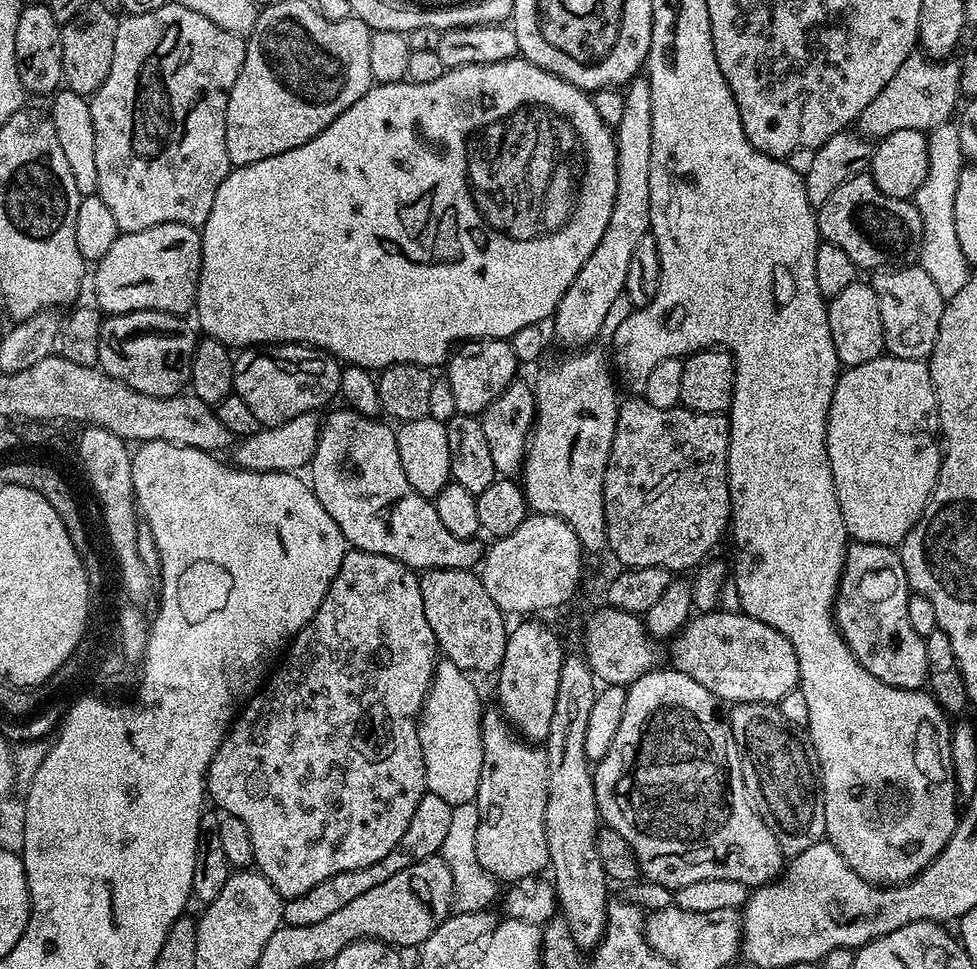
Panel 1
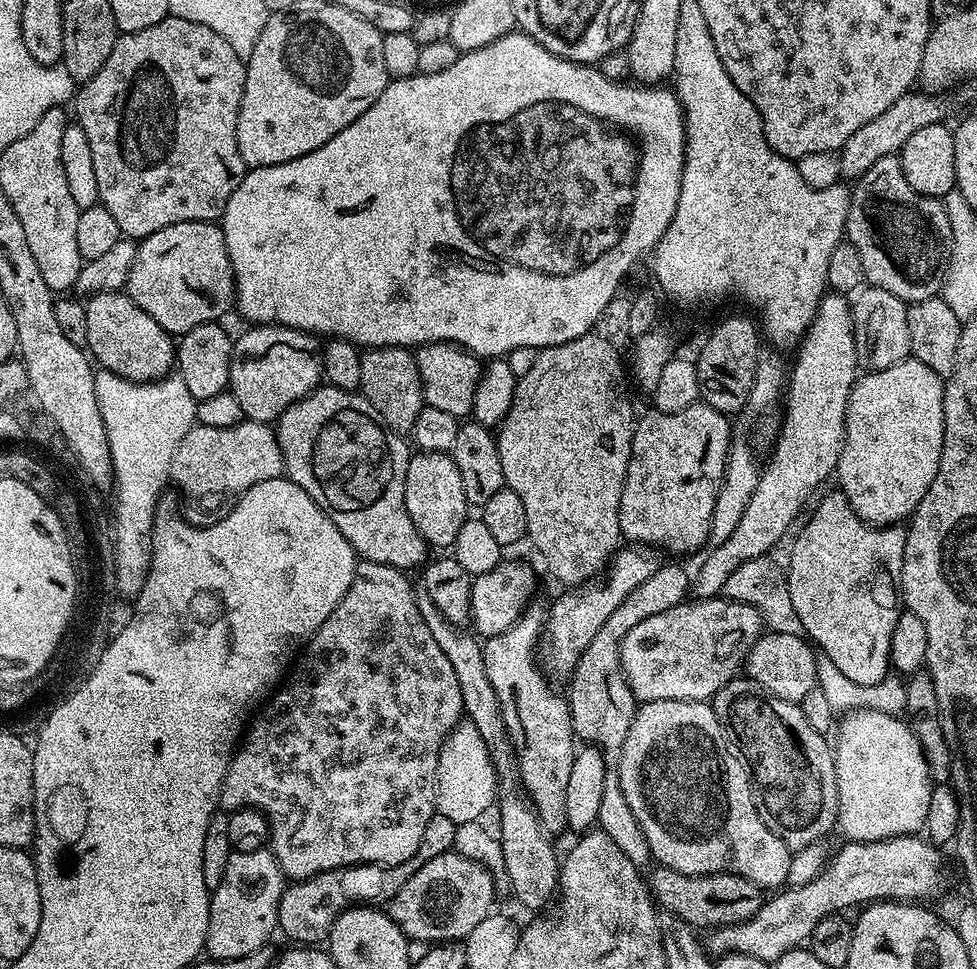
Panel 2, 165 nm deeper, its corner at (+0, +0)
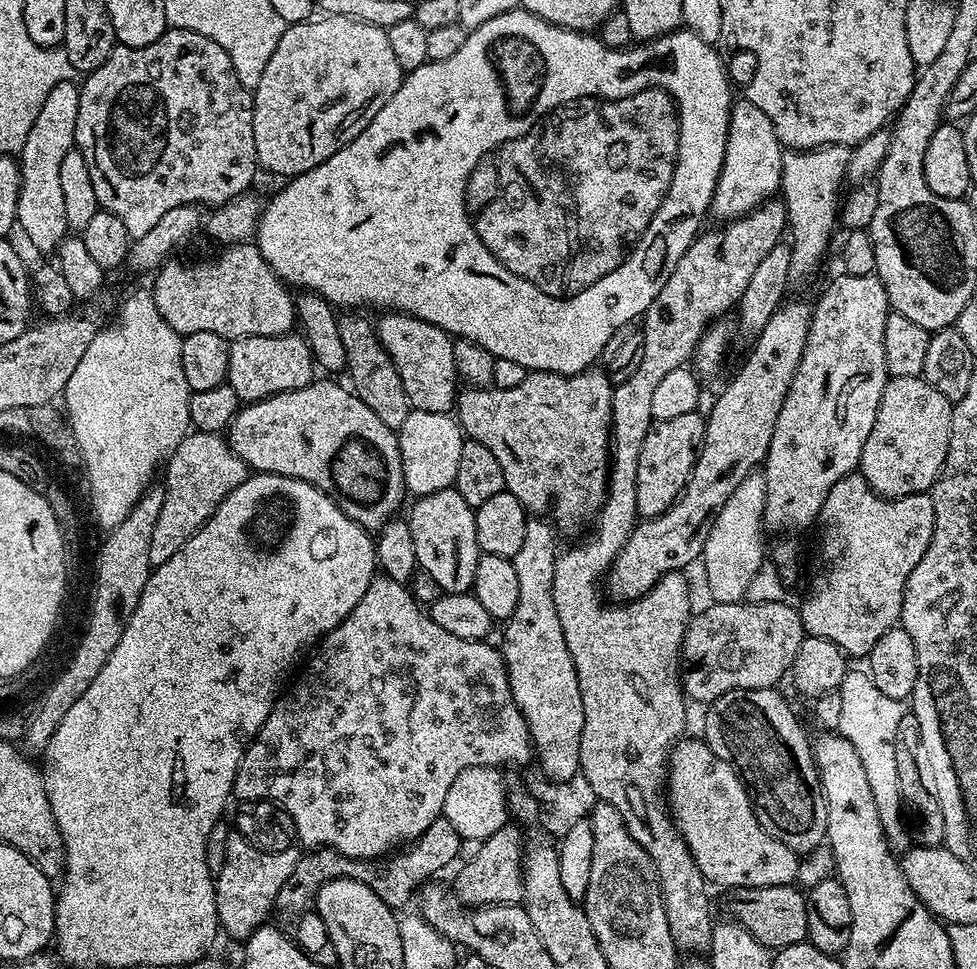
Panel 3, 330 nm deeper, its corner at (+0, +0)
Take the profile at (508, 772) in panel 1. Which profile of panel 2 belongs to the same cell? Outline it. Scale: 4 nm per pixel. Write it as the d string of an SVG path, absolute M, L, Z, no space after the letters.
M537 602L529 603L520 616L502 634L494 634L483 641L486 674L490 674L490 686L494 686L494 694L498 696L498 706L502 706L502 722L506 722L506 730L516 747L516 757L520 767L520 783L532 802L545 830L550 834L565 831L566 822L566 786L570 786L570 774L574 770L574 758L578 751L578 741L572 730L572 719L567 699L551 688L549 677L545 676L538 659L540 633L544 631L545 605Z

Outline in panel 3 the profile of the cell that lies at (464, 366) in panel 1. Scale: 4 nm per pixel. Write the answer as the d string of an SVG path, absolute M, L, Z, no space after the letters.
M389 311L375 325L381 346L394 362L406 398L416 410L451 413L458 399L458 377L454 364L454 340L443 327L422 322L404 312Z

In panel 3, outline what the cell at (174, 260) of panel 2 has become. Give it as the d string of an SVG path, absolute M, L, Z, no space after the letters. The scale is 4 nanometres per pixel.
M255 243L230 244L219 250L216 260L187 264L172 258L160 265L156 281L150 284L158 314L184 338L199 331L218 334L229 342L251 336L289 335L298 324L293 293L262 258Z

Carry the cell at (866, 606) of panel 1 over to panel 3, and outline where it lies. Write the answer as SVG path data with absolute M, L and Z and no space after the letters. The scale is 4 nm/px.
M859 472L850 475L844 475L830 488L830 492L826 496L826 501L822 504L817 527L820 528L820 538L818 540L818 552L816 554L816 577L812 580L812 585L808 588L808 593L804 596L804 605L799 605L801 620L804 623L804 631L809 636L821 636L830 642L837 644L845 656L855 658L855 656L867 657L878 638L881 638L891 628L897 627L900 619L900 611L902 610L902 602L904 601L904 591L906 590L906 582L910 578L910 574L914 570L914 566L918 566L922 556L929 548L930 538L933 537L934 530L934 504L929 493L920 493L918 495L908 495L902 499L889 500L888 497L877 495L873 488L866 482L863 475Z

